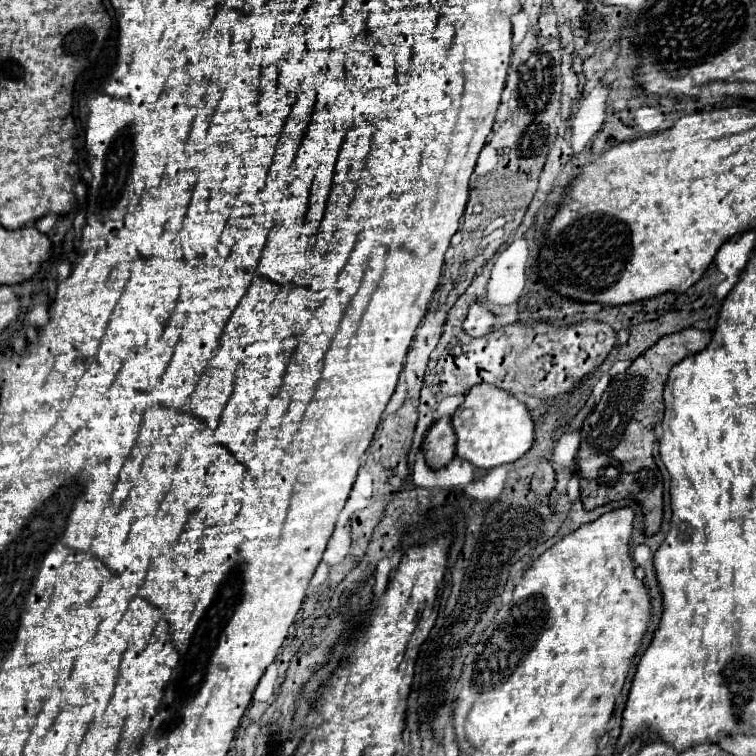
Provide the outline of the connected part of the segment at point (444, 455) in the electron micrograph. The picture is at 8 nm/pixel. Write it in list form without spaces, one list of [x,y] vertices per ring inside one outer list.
[[[440,417],[428,437],[422,443],[422,449],[426,453],[426,463],[432,469],[446,467],[454,459],[454,429],[450,429],[450,417]]]

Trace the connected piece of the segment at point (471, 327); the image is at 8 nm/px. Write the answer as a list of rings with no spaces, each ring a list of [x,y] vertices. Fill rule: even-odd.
[[[472,303],[470,305],[470,313],[468,313],[466,321],[462,323],[462,329],[470,337],[482,337],[482,335],[492,331],[492,323],[494,321],[496,321],[496,317],[484,305]]]

